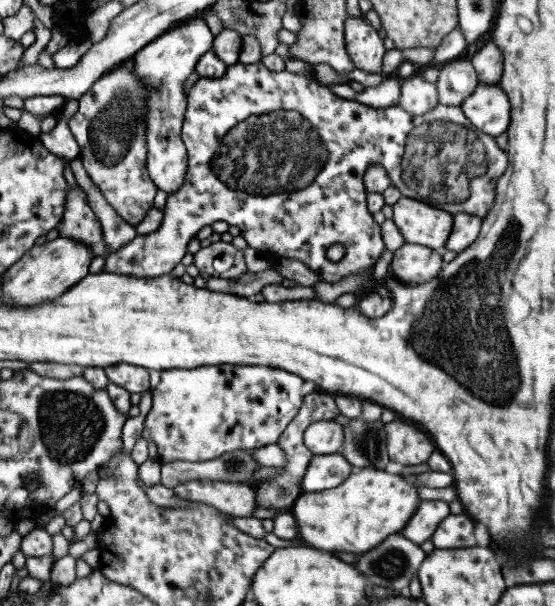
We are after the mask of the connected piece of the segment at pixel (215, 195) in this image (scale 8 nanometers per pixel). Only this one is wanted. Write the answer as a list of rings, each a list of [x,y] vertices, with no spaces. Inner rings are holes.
[[[239,61],[236,64],[226,66],[223,76],[208,79],[199,77],[195,83],[189,88],[189,93],[186,96],[186,110],[184,112],[183,122],[180,130],[181,142],[183,142],[187,154],[187,164],[185,176],[181,187],[175,193],[169,193],[163,206],[162,219],[159,227],[148,234],[136,235],[133,240],[130,240],[125,246],[121,246],[119,250],[108,253],[105,256],[103,271],[117,273],[121,275],[129,275],[133,277],[154,277],[161,275],[169,275],[171,269],[179,263],[181,257],[186,253],[185,248],[187,242],[196,236],[198,230],[203,226],[209,226],[213,222],[226,222],[228,226],[235,226],[239,229],[247,244],[256,250],[264,257],[270,258],[290,258],[299,260],[305,264],[307,268],[321,277],[321,281],[337,282],[347,274],[359,274],[361,272],[370,272],[370,275],[364,281],[364,284],[353,291],[361,295],[372,292],[374,279],[371,277],[373,265],[375,264],[379,254],[385,248],[381,240],[380,226],[373,221],[371,213],[366,208],[366,193],[364,184],[362,183],[365,169],[369,165],[379,164],[387,171],[390,184],[393,185],[402,194],[402,197],[408,197],[412,200],[417,200],[428,204],[436,209],[441,209],[450,214],[457,212],[465,212],[471,216],[477,216],[482,219],[487,214],[487,210],[493,207],[495,201],[495,186],[497,179],[505,172],[507,168],[506,151],[501,150],[495,139],[489,135],[477,132],[476,128],[463,115],[460,105],[451,106],[437,103],[429,112],[421,115],[413,115],[401,106],[395,104],[387,108],[371,108],[354,100],[341,98],[329,87],[319,85],[315,78],[303,76],[301,74],[291,74],[281,70],[279,72],[271,72],[261,62],[254,64],[242,64]],[[331,244],[341,244],[345,248],[343,256],[337,260],[326,256],[326,251]]]

